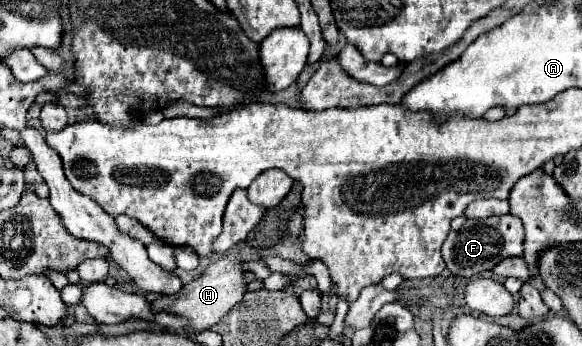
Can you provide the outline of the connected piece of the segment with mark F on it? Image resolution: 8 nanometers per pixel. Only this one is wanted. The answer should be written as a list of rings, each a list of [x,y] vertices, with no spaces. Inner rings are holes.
[[[514,215],[468,219],[462,229],[448,233],[448,237],[442,245],[442,257],[444,257],[446,267],[454,275],[472,279],[474,275],[478,275],[482,271],[490,271],[494,265],[498,265],[498,261],[502,261],[506,257],[520,257],[522,243],[524,243],[524,227],[522,227],[522,221]]]

